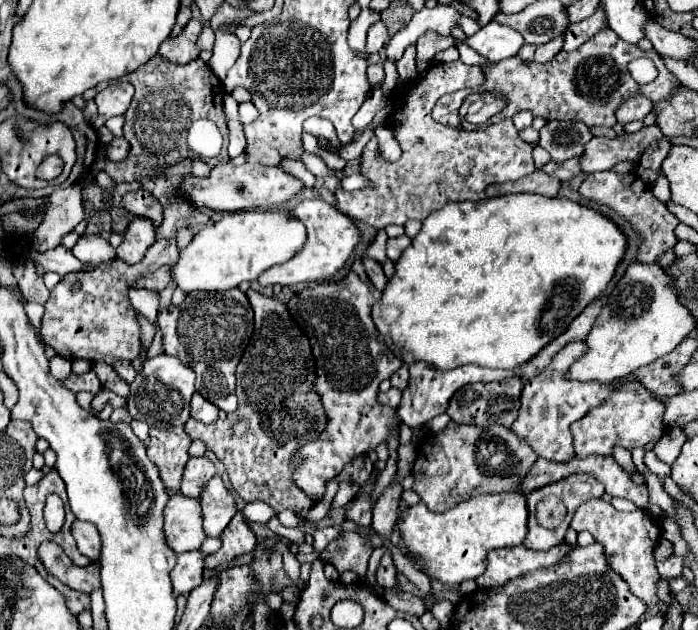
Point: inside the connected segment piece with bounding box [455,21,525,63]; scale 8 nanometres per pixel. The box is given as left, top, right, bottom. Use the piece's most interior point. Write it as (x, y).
(495, 42)

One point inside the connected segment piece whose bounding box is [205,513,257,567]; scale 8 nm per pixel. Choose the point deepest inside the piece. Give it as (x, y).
(238, 538)

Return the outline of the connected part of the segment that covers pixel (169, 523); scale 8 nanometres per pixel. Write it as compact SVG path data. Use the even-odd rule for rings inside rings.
M173 493L165 507L165 533L167 543L175 553L195 551L203 545L203 513L199 511L199 501Z

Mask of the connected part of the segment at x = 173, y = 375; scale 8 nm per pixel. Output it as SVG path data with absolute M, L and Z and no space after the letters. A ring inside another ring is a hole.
M157 355L149 359L137 373L135 381L131 383L127 405L133 419L143 419L149 427L167 429L187 423L189 401L193 393L195 393L195 373L191 371L191 367L183 365L179 359L171 355Z

